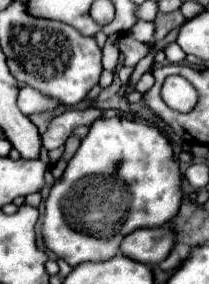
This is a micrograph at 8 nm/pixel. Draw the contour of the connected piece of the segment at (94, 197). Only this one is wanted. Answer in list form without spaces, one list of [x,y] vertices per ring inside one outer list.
[[[102,118],[90,126],[78,152],[68,162],[64,174],[46,200],[42,238],[50,252],[66,260],[72,268],[82,262],[110,260],[120,252],[120,242],[138,228],[154,228],[170,222],[182,202],[182,174],[174,160],[172,146],[152,126],[128,118]]]

